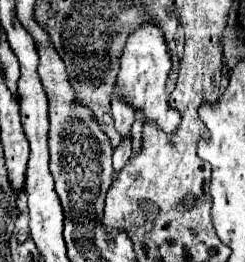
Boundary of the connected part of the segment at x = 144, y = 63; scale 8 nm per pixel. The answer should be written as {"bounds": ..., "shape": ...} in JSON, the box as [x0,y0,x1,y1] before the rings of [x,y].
{"bounds":[117,23,181,135],"shape":[[[151,23],[139,25],[137,31],[127,39],[127,45],[121,57],[121,71],[117,77],[117,89],[121,99],[127,105],[143,113],[145,123],[153,123],[167,135],[175,133],[181,123],[179,111],[169,107],[169,95],[165,93],[165,81],[169,77],[169,71],[171,71],[171,57],[169,57],[169,47],[165,43],[161,29]]]}

